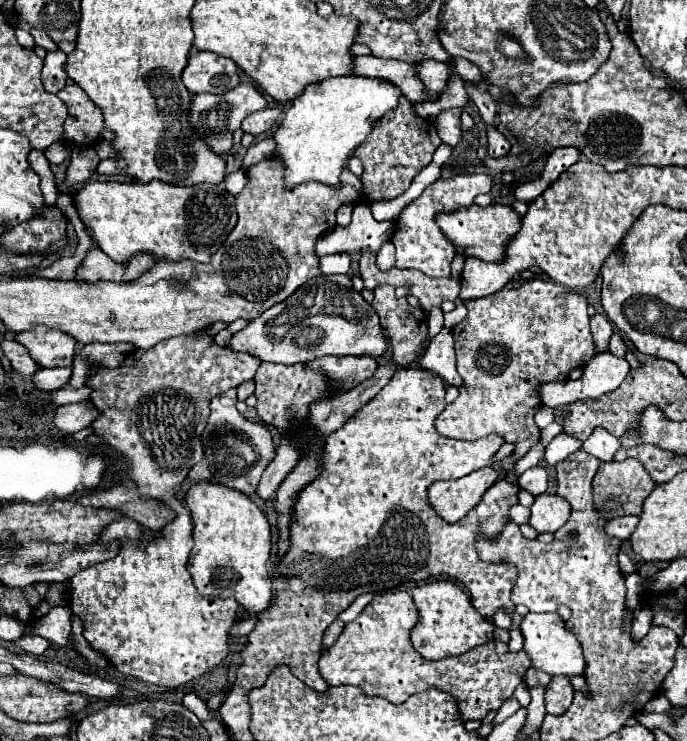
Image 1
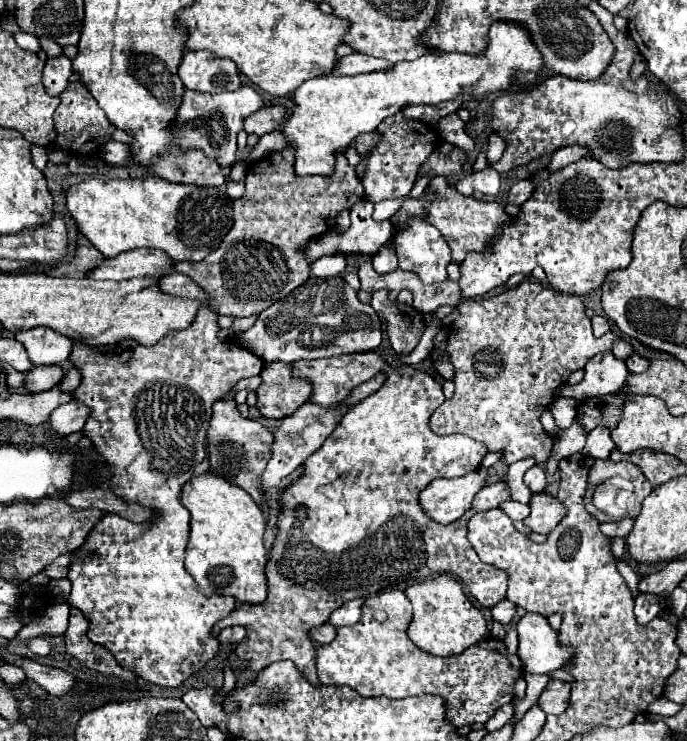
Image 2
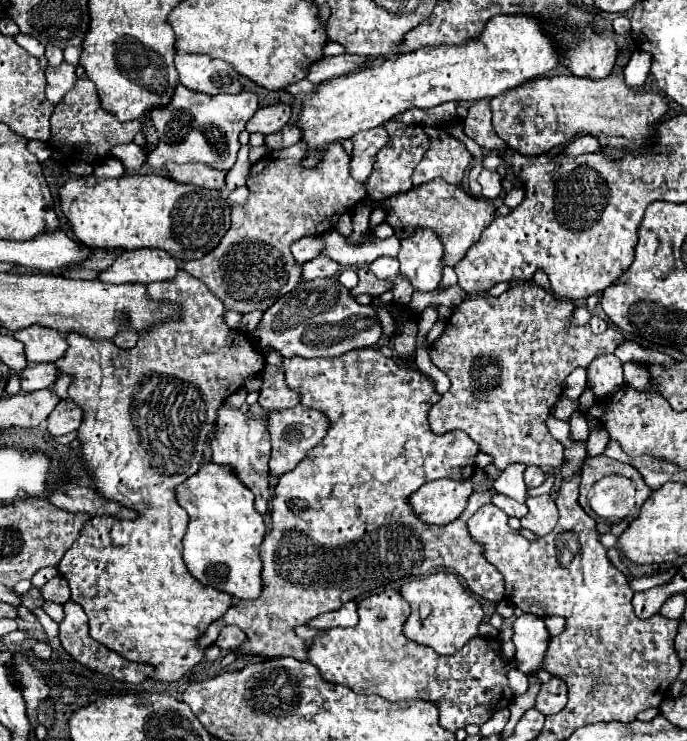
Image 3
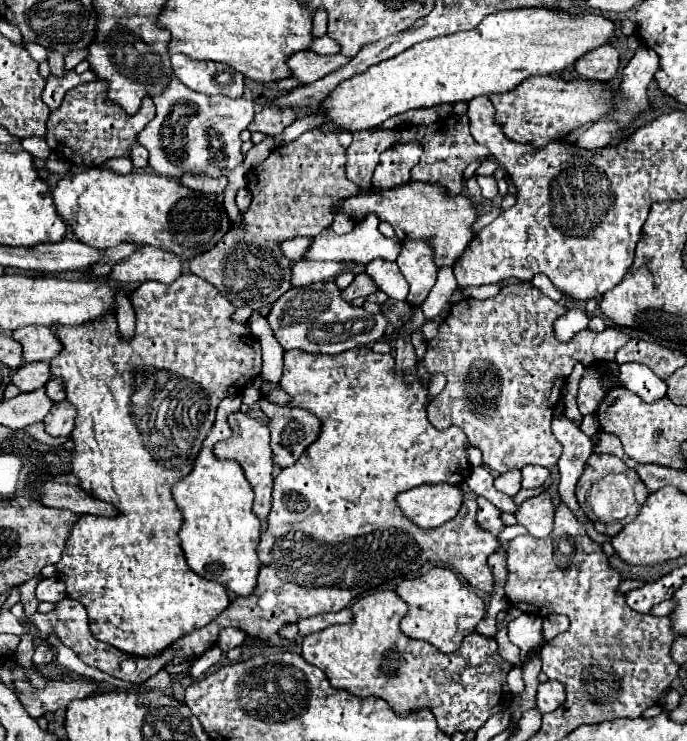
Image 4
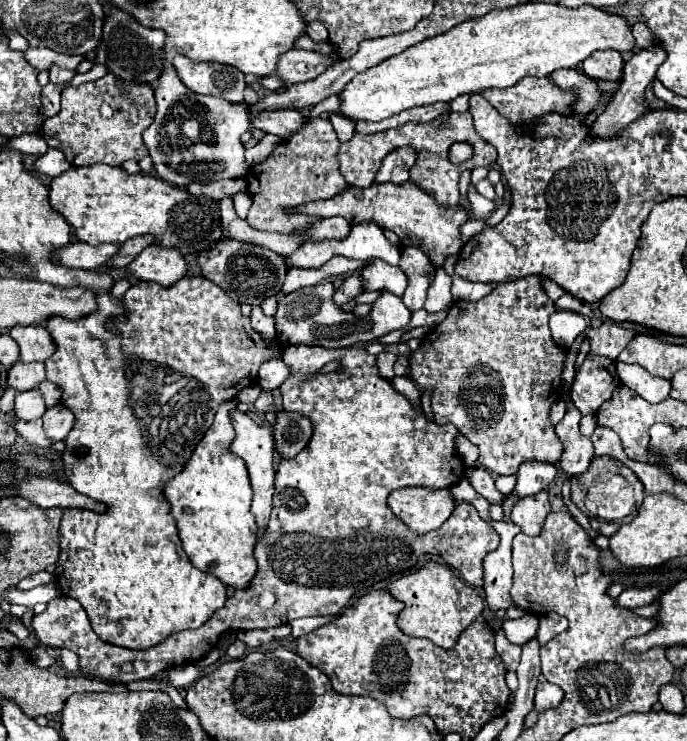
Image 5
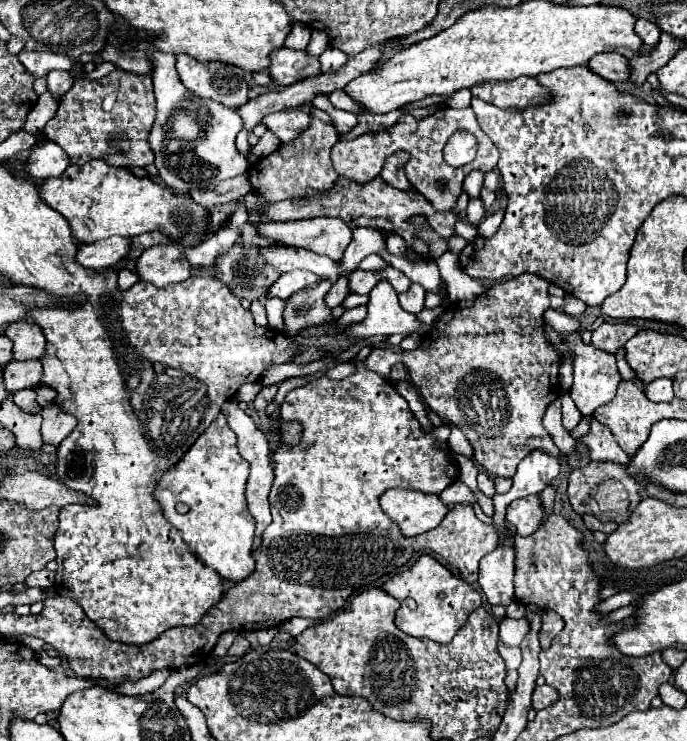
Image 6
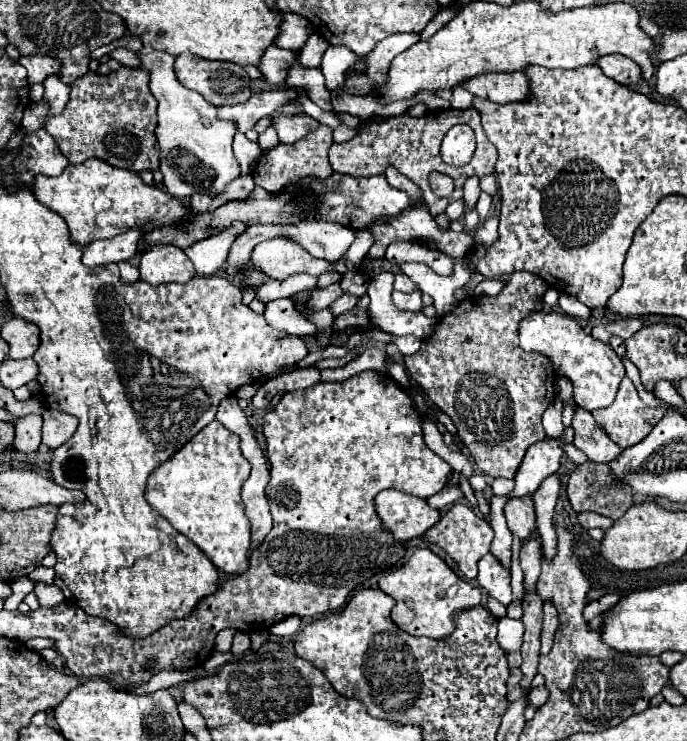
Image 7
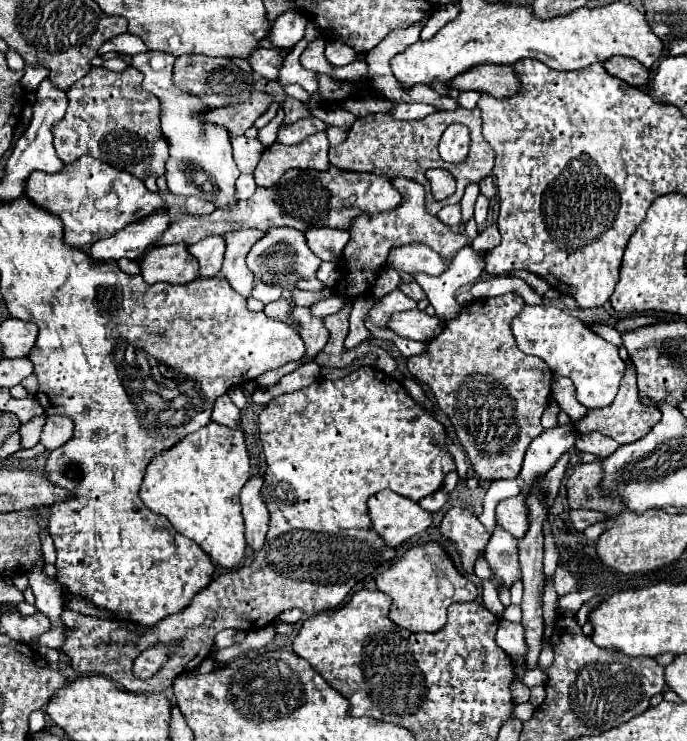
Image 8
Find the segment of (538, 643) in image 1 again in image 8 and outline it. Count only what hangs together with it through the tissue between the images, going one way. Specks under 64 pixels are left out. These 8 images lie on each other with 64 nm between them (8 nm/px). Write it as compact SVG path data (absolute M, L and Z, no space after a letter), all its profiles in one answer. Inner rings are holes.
M502 620L498 634L496 634L496 642L512 660L516 660L516 656L526 656L526 652L528 652L522 624Z

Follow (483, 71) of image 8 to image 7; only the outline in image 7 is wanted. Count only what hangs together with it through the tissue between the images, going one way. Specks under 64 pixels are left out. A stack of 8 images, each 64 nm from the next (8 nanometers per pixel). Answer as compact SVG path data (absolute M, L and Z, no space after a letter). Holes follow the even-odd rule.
M484 72L464 80L460 86L474 96L500 104L528 98L528 78L522 72Z

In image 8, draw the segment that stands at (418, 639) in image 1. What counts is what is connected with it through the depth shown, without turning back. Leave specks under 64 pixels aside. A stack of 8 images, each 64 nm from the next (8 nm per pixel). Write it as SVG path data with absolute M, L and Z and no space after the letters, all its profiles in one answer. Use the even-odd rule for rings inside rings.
M436 540L408 548L402 558L394 560L388 570L376 576L376 586L392 598L390 618L410 632L438 632L446 624L450 604L474 600L478 594L478 588L456 570L444 544Z

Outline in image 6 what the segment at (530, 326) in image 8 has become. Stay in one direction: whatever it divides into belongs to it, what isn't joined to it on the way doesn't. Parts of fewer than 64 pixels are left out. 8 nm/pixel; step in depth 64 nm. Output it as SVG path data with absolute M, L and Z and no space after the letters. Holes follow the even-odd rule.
M548 322L542 324L542 330L544 334L548 336L548 344L554 346L560 356L566 360L568 354L572 352L574 360L572 360L572 368L574 368L574 384L572 384L572 390L570 396L572 400L576 402L578 410L584 414L584 416L590 416L598 406L604 406L604 404L610 404L616 396L616 388L618 388L618 382L622 380L620 378L620 372L618 372L618 366L616 366L616 356L610 354L610 352L602 352L598 350L592 342L586 344L580 336L580 332L572 332L572 334L560 334L558 330L554 330Z

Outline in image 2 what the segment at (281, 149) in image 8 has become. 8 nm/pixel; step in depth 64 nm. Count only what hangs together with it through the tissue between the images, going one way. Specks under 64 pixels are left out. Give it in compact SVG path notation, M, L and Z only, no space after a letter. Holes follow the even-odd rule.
M286 148L282 152L270 154L266 160L258 160L248 168L246 176L246 194L240 200L234 200L234 226L224 236L222 244L210 252L202 262L184 262L176 264L176 272L182 272L190 276L196 284L200 284L212 298L212 304L218 308L220 314L228 316L250 316L260 314L286 294L290 294L294 288L304 284L308 280L308 268L310 260L300 252L304 244L308 244L310 238L326 234L334 230L336 216L342 210L350 210L356 202L364 198L364 188L360 178L356 176L354 168L348 164L344 154L336 154L334 172L328 176L298 176L294 172L296 152L292 148Z

